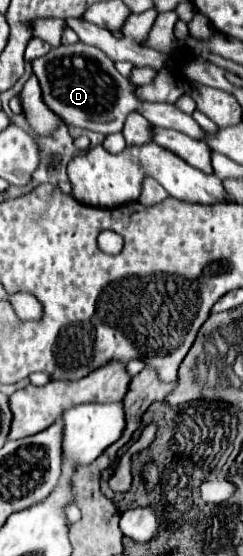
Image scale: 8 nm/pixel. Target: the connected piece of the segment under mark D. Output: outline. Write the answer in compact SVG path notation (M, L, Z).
M86 43L60 45L54 51L50 51L50 55L36 59L32 69L40 81L42 99L46 107L50 107L50 111L54 111L66 125L110 135L110 133L120 133L128 113L140 111L156 127L176 129L198 141L206 137L206 131L196 123L196 119L180 111L176 105L146 103L136 99L134 85L116 71L114 63L100 49L92 45Z

